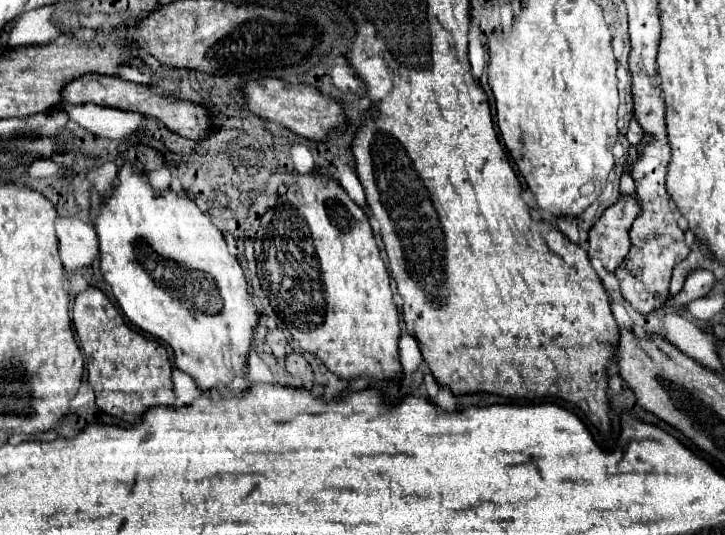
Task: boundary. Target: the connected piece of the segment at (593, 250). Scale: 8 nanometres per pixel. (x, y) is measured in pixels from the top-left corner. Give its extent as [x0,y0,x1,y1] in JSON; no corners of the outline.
[588,197,640,271]

